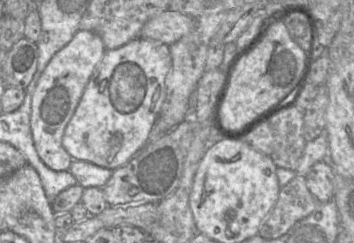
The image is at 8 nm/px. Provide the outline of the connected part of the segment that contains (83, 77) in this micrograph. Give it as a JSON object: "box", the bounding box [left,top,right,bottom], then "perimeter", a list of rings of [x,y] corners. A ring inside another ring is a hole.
{"box":[30,30,105,171],"perimeter":[[[79,30],[73,39],[52,57],[36,84],[30,116],[33,142],[40,159],[54,171],[69,170],[73,161],[62,145],[62,137],[105,51],[104,43],[97,34]]]}

